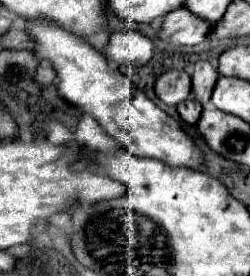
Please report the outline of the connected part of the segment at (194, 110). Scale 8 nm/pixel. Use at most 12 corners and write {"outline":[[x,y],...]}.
{"outline":[[187,99],[177,113],[187,125],[195,125],[201,117],[199,103]]}

